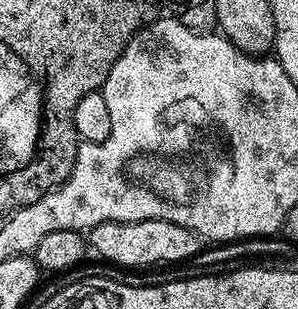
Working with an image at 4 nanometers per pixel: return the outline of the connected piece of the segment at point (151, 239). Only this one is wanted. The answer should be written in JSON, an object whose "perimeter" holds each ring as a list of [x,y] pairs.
{"perimeter":[[[168,220],[143,222],[105,222],[88,234],[88,246],[102,258],[118,266],[170,266],[186,264],[200,249],[200,239],[191,230],[180,228]]]}

